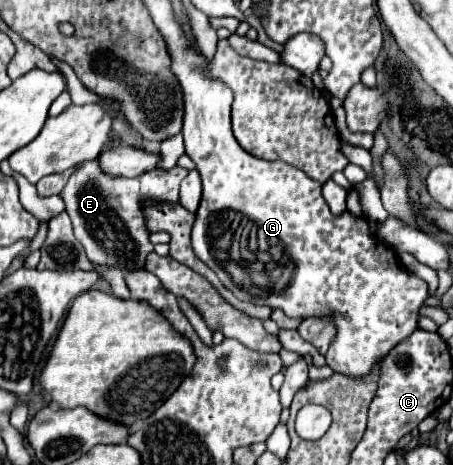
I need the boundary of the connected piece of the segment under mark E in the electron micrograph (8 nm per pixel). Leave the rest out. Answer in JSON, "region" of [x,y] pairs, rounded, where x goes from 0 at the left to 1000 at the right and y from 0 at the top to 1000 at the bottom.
{"region":[[[214,342],[166,355],[166,368],[135,411],[143,454],[161,475],[166,510],[192,540],[201,566],[219,574],[263,574],[272,583],[320,578],[320,553],[338,540],[329,501],[311,458],[311,432],[395,432],[395,394],[417,368],[400,359],[382,363],[333,363],[307,381],[236,381]]]}

